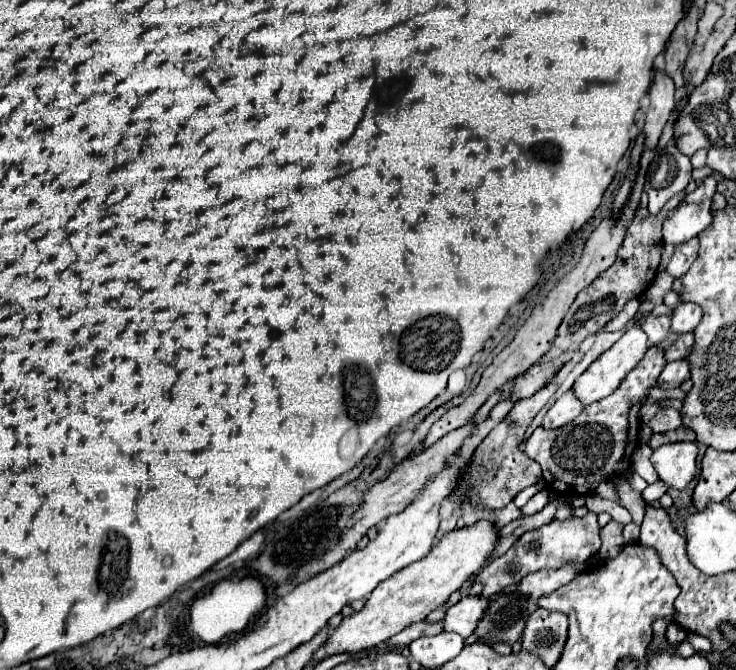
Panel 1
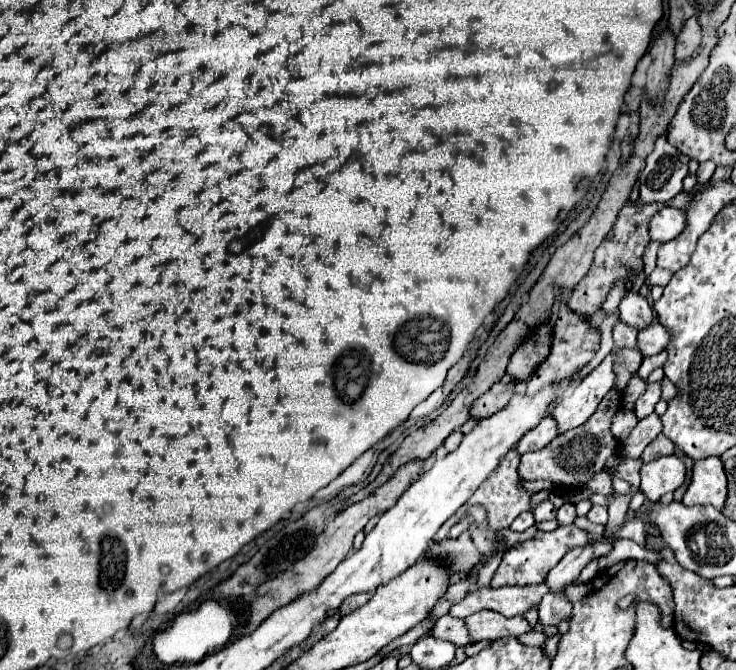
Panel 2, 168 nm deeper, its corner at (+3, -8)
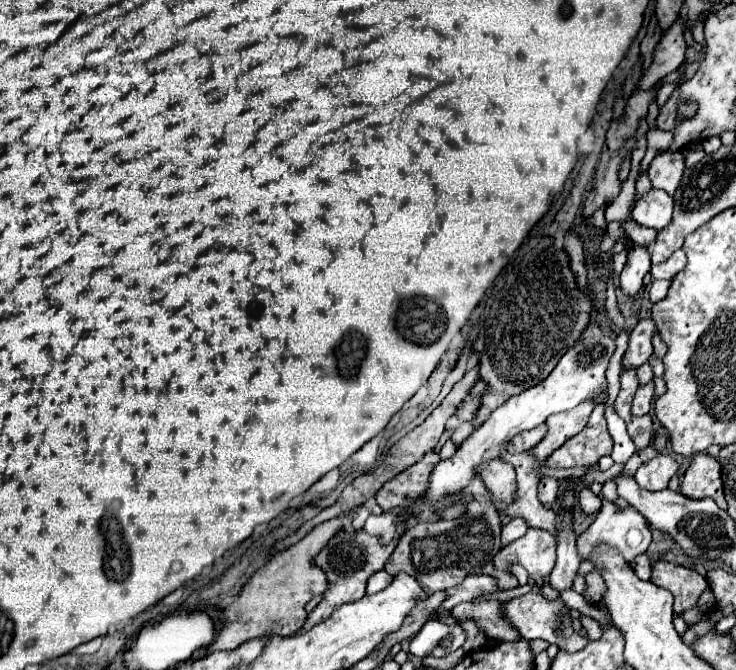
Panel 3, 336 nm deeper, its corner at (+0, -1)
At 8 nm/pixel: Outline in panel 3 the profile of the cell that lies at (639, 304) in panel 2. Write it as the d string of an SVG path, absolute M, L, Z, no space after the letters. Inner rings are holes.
M634 245L630 249L630 253L628 253L626 267L620 273L620 289L622 289L622 293L626 297L630 297L630 299L636 299L636 295L644 287L642 279L644 279L644 275L648 271L650 271L650 253L648 253L648 249Z

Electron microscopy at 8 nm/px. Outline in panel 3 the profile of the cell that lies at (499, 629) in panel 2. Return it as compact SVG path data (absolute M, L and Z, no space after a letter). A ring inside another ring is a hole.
M530 591L530 593L522 595L522 597L514 597L514 599L506 601L506 603L502 603L502 617L524 639L544 639L548 643L556 643L564 651L578 651L578 649L582 649L588 643L588 639L584 635L578 635L576 631L572 631L568 607L564 605L562 599L548 601L540 593L532 593Z

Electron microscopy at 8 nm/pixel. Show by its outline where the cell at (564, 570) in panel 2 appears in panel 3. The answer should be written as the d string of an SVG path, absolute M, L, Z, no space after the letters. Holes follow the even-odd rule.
M602 501L602 509L598 511L598 517L594 519L594 523L578 535L576 539L576 549L578 549L578 555L580 559L588 559L592 551L596 551L596 547L600 545L608 545L612 549L618 549L620 555L626 559L626 561L632 561L634 557L646 553L648 545L652 543L652 533L650 533L650 527L646 523L646 519L632 507L628 509L618 509L614 503L610 501Z

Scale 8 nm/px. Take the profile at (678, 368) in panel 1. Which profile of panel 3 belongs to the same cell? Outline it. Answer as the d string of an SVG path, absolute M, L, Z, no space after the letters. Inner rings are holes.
M654 381L642 385L636 391L636 397L632 401L632 415L646 415L646 413L650 413L652 397L654 397Z

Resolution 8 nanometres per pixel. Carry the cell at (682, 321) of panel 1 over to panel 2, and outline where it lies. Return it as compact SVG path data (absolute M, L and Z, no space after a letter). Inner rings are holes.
M651 324L639 330L637 334L637 348L643 354L643 358L659 354L661 350L665 350L667 344L669 344L669 330L665 330L661 324Z

